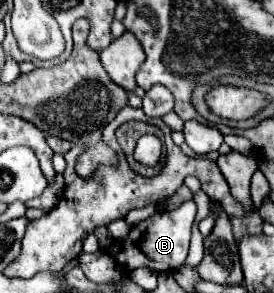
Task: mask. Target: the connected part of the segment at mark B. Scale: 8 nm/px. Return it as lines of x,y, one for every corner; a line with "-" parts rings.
188,200
188,202
180,204
174,210
156,212
154,216
148,218
148,230
138,240
130,242
130,244
128,242
120,244
120,240
112,240
112,244
106,246
106,252
126,272
132,272
132,270
136,270
140,266
148,266
150,270
156,270
156,272
174,272
174,270
178,270
178,266
182,266
186,262
194,216
196,216
194,200

